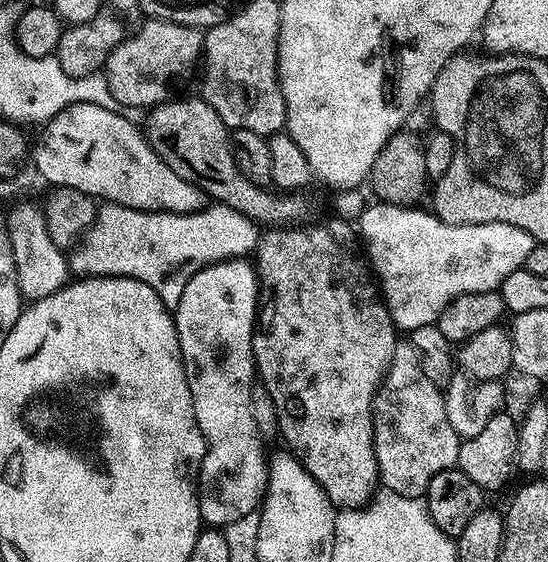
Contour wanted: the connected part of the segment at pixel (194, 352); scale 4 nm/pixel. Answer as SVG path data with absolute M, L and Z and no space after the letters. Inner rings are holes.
M234 259L208 265L195 274L187 287L183 287L183 299L179 299L173 313L181 358L185 360L185 373L193 396L195 419L199 431L205 436L205 454L197 474L197 502L202 522L209 527L224 527L235 523L235 519L243 519L243 515L258 512L269 482L267 452L261 446L263 438L251 416L251 387L255 380L253 330L257 324L258 304L256 268L248 260Z

